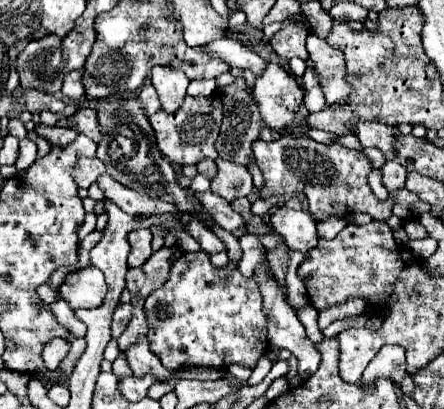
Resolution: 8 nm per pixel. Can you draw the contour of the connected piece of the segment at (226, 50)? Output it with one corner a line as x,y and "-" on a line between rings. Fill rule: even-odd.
223,37
217,39
209,45
203,47
207,53
213,53
221,59
225,59
227,63
241,67
241,69
249,69
253,75
259,75
259,71
263,71
263,67
267,67
267,61
261,59
253,49
249,49
247,45
241,43
241,39
237,37

